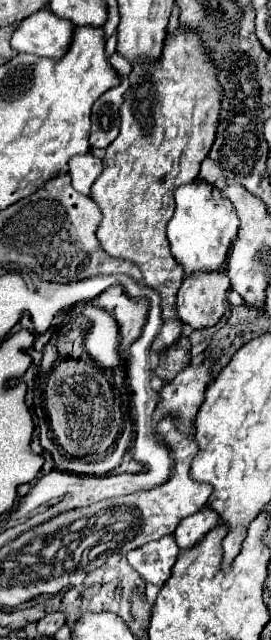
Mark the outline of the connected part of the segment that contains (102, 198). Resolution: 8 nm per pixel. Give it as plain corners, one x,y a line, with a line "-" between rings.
178,29
172,37
164,41
162,57
158,63
142,63
134,65
130,73
130,89
126,91
126,101
120,107
120,133
118,137
106,147
106,157
102,159
104,171
94,181
90,197
102,211
102,221
96,229
96,237
102,245
102,249
114,257
114,259
126,259
138,265
142,271
144,283
152,289
156,289
164,303
164,325
156,341
152,343
154,353
166,351
166,347
172,347
186,327
178,315
174,303
170,303
170,297
176,297
184,269
174,261
168,247
166,237
166,225
174,215
174,189
178,189
184,183
192,183
198,177
200,163
208,155
212,143
214,143
214,127
218,123
218,79
214,79
214,67
210,67
206,59
206,49
202,47
202,41
186,29

